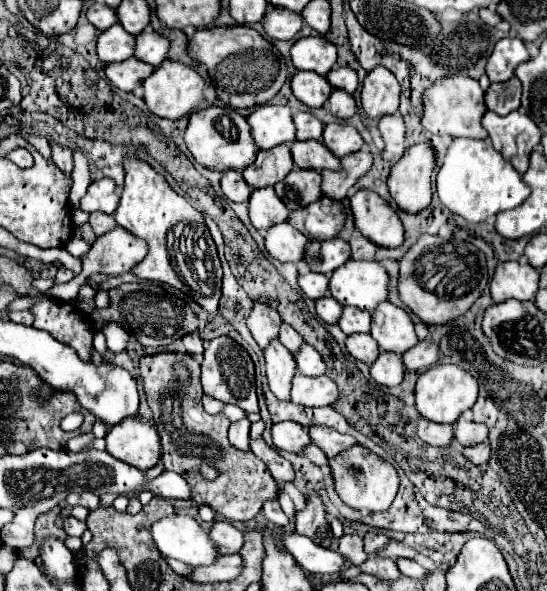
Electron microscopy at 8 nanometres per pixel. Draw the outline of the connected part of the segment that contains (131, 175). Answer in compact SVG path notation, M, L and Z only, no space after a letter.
M126 156L124 158L124 190L122 190L122 198L120 204L116 208L116 222L118 226L126 228L128 232L132 232L138 238L144 238L150 246L146 258L142 262L138 262L132 272L142 278L142 280L150 280L150 282L160 282L160 284L170 284L182 292L186 292L186 286L180 282L178 274L172 272L172 264L170 264L170 256L166 250L166 232L176 226L178 222L198 222L204 224L204 216L202 212L198 212L184 196L176 194L170 184L166 182L166 178L162 174L158 174L148 162L140 160L138 156Z

